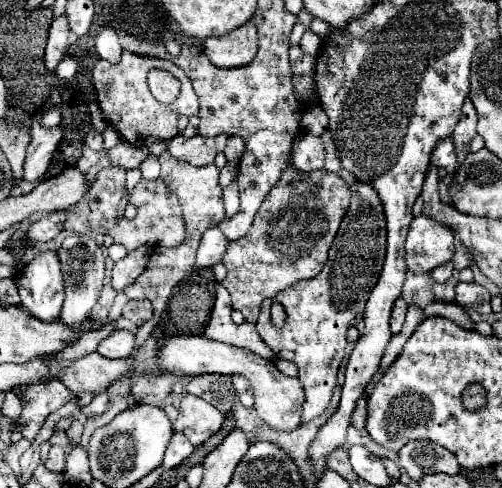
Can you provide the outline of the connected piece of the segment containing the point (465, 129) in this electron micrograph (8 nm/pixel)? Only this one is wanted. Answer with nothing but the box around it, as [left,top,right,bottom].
[452,99,478,165]

